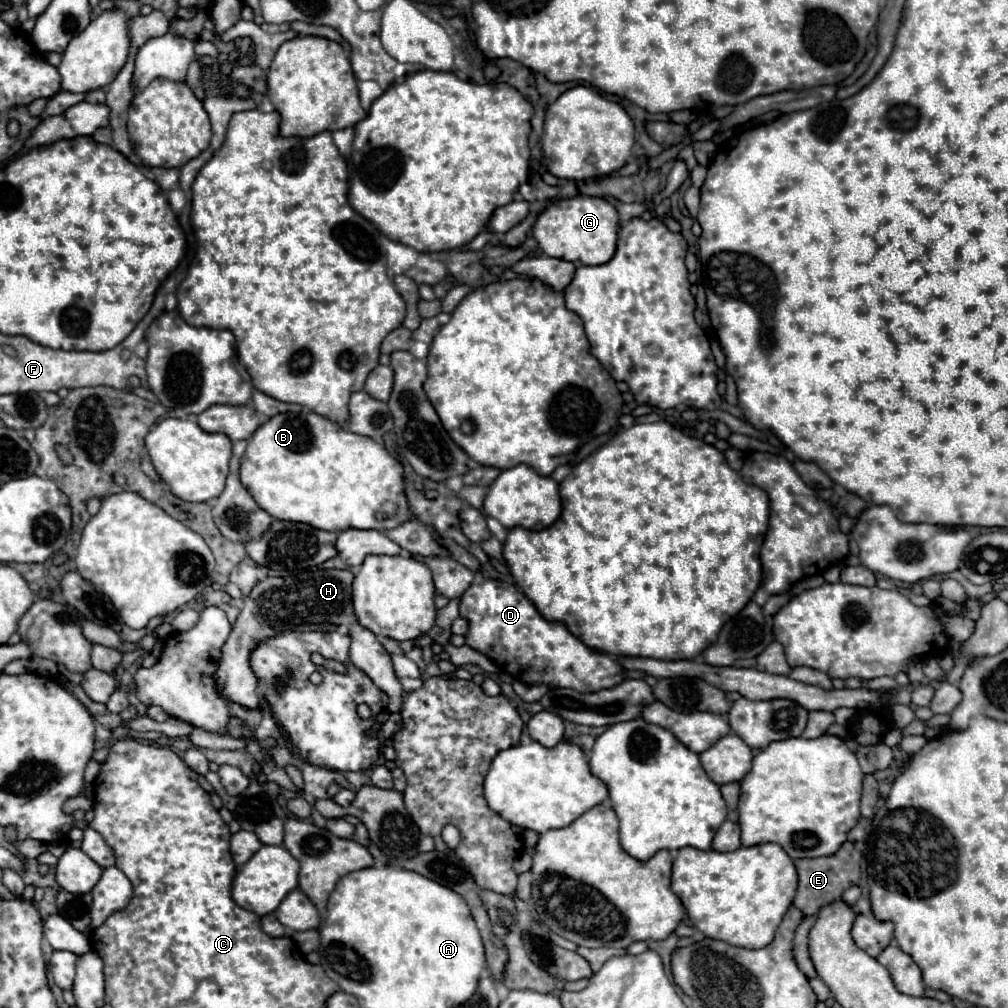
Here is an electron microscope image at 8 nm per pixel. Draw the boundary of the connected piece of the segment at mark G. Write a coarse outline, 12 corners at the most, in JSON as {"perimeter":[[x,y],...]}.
{"perimeter":[[604,198],[552,202],[532,236],[546,256],[586,266],[616,252]]}

